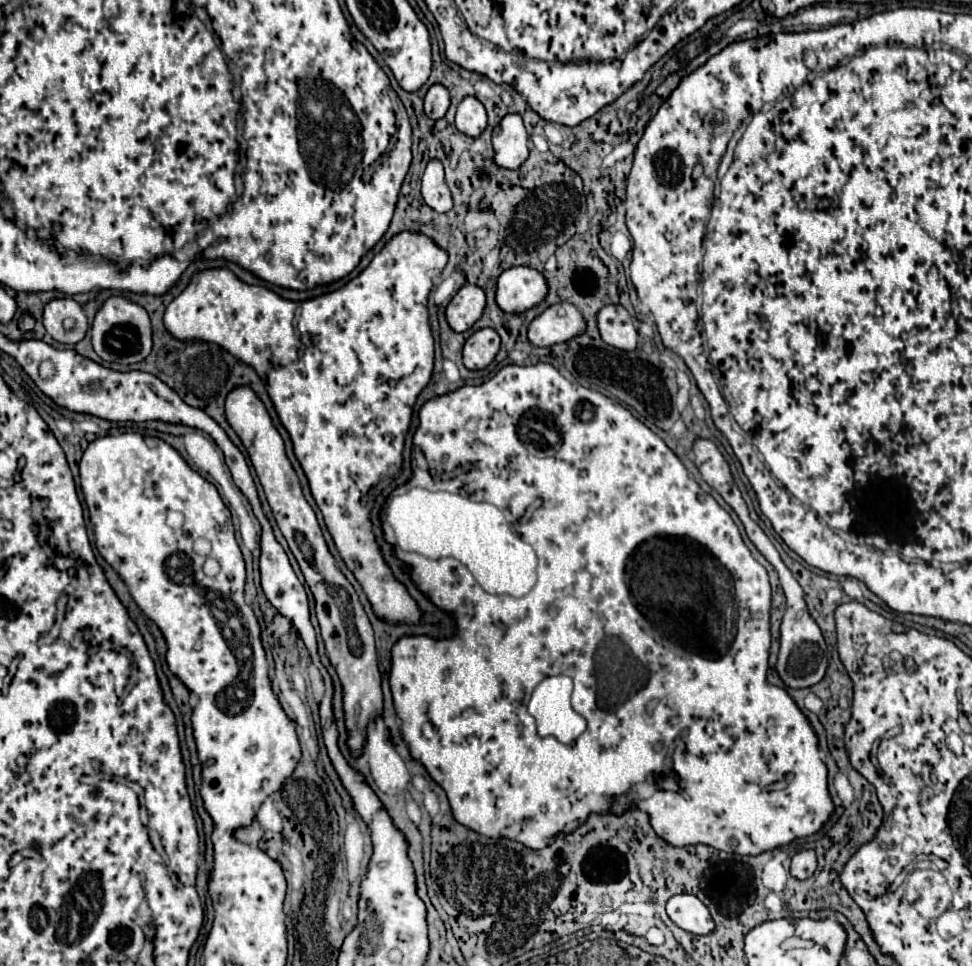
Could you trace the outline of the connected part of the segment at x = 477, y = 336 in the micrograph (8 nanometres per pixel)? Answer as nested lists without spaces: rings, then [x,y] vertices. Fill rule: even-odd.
[[[481,328],[465,340],[463,364],[467,370],[483,370],[499,352],[499,334],[493,328]]]

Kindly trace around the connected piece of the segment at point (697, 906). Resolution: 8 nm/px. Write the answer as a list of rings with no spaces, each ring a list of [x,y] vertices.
[[[679,894],[669,898],[667,914],[679,928],[697,936],[705,936],[715,928],[707,906],[693,894]]]

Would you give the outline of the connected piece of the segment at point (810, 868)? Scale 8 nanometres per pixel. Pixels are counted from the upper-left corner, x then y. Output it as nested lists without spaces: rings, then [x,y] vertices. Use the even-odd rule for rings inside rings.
[[[812,849],[801,850],[791,860],[791,876],[797,880],[807,880],[817,868],[816,853]]]

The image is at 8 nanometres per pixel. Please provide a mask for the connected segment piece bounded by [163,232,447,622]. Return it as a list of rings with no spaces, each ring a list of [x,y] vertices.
[[[401,232],[401,234],[393,236],[385,244],[385,248],[371,260],[371,264],[357,278],[353,278],[349,284],[345,284],[337,292],[331,292],[331,294],[325,294],[325,296],[319,296],[319,298],[313,298],[313,300],[307,300],[307,302],[289,302],[289,300],[283,300],[281,296],[277,296],[275,292],[271,292],[271,290],[267,290],[263,286],[247,286],[247,284],[243,284],[227,268],[217,268],[217,270],[205,270],[205,272],[195,274],[193,280],[189,282],[189,286],[167,306],[165,316],[163,316],[165,328],[167,328],[167,332],[173,338],[183,340],[183,342],[217,344],[217,346],[225,348],[235,360],[239,360],[239,362],[243,362],[247,366],[253,366],[257,376],[265,380],[267,394],[269,394],[271,402],[275,404],[275,410],[277,410],[277,416],[279,416],[283,428],[291,436],[295,456],[297,456],[297,460],[299,460],[299,464],[301,464],[301,468],[303,468],[303,472],[307,476],[309,488],[313,490],[313,498],[315,498],[315,502],[317,502],[317,506],[319,506],[319,510],[323,514],[327,530],[333,536],[333,542],[335,542],[343,562],[355,574],[357,582],[365,590],[375,614],[379,618],[389,620],[389,622],[417,622],[419,620],[419,608],[417,608],[415,600],[407,594],[405,586],[399,584],[393,578],[389,566],[385,564],[385,560],[383,560],[383,556],[381,556],[381,552],[379,552],[379,548],[375,544],[373,532],[371,532],[369,510],[371,510],[371,506],[375,502],[375,496],[397,476],[397,472],[401,472],[401,464],[403,464],[401,452],[403,452],[405,434],[407,434],[407,430],[411,426],[413,404],[417,400],[417,394],[427,386],[427,382],[431,378],[431,372],[433,372],[433,336],[431,336],[431,328],[429,328],[429,320],[427,320],[427,296],[429,296],[431,286],[433,286],[433,278],[441,274],[445,264],[447,264],[447,252],[441,250],[439,246],[435,246],[431,238],[427,238],[423,234]]]

